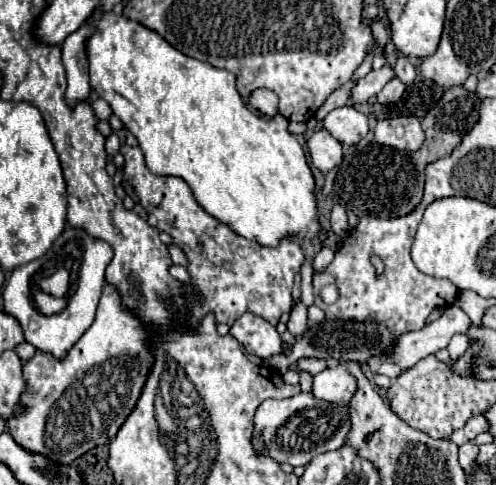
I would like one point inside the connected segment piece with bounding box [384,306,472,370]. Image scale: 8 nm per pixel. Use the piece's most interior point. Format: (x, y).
(410, 348)

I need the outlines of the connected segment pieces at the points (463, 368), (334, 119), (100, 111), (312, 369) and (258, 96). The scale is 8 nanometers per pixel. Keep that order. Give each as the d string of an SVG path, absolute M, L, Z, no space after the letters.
M474 342L474 344L470 344L470 348L466 350L466 354L464 356L460 356L458 358L458 362L454 364L454 372L458 372L458 374L462 374L462 376L470 376L470 370L472 370L472 360L474 360L474 354L478 352L478 348L480 348L480 344L478 342Z
M342 106L342 108L334 108L324 120L322 126L342 144L348 146L356 146L370 130L368 126L368 118L354 110L352 106Z
M94 100L92 102L92 108L94 108L94 112L96 112L96 116L98 116L98 120L104 120L104 122L108 122L110 120L110 116L112 116L112 110L110 110L110 106L104 102L104 100Z
M304 358L304 360L298 360L298 370L304 370L312 376L316 376L318 372L322 372L326 368L326 362L324 360L312 360L312 358Z
M262 88L260 92L252 92L250 104L252 104L256 110L260 110L262 114L266 114L266 116L278 114L276 94L274 94L274 92L268 92L268 90L264 90L264 88Z

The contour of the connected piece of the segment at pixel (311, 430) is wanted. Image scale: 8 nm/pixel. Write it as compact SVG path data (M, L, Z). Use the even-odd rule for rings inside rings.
M300 392L286 400L264 400L254 416L256 436L252 442L258 452L266 452L280 464L288 462L292 466L306 466L314 456L338 450L346 444L350 432L350 410L348 406L328 404L324 400L316 400L312 392Z

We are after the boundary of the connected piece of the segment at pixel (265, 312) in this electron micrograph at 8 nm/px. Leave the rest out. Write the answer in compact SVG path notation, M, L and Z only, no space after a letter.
M124 144L120 152L126 160L124 178L134 186L140 204L148 212L148 224L158 228L160 232L170 234L172 240L184 250L190 260L190 286L206 298L206 304L190 304L190 320L196 324L204 314L214 312L218 322L232 326L242 314L250 312L276 326L280 316L284 312L290 312L294 304L290 292L294 286L294 276L300 272L300 266L304 262L300 242L282 238L274 248L254 244L236 234L224 222L206 214L190 192L190 186L182 178L152 174L144 164L144 154L138 146Z

